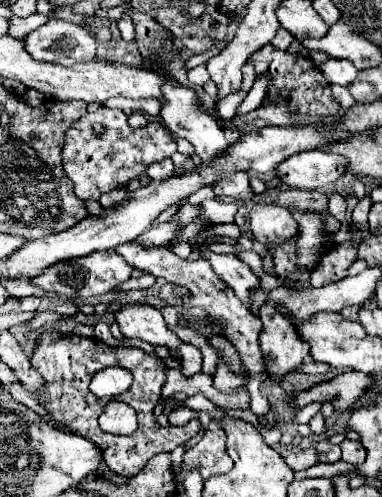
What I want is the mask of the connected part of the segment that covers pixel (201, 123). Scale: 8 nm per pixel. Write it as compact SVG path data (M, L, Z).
M166 84L164 98L166 100L162 104L162 120L164 120L166 128L170 128L178 138L186 138L188 142L192 142L196 148L196 154L200 156L202 162L210 162L214 156L224 152L224 148L228 148L228 140L224 136L224 130L220 126L216 126L218 122L202 110L200 100L194 90L184 88L184 86L168 86Z

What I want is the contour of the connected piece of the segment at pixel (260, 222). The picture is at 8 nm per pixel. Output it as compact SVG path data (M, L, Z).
M266 204L264 210L252 210L248 214L248 226L254 240L262 242L266 252L272 244L282 244L298 234L298 224L286 208Z

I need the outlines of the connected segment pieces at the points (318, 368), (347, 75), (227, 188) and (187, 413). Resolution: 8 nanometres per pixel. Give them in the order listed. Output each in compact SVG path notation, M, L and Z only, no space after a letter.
M304 362L300 366L300 372L306 372L306 374L326 374L330 370L328 364L320 364L320 362Z
M328 58L316 64L316 68L324 72L324 78L328 80L328 84L338 84L338 86L350 86L350 82L358 76L358 70L354 68L354 64L348 64L348 60Z
M246 172L234 174L220 184L214 184L214 194L216 196L228 196L232 200L242 200L242 202L250 202L256 198L256 194L250 188L250 178Z
M176 408L172 414L170 414L170 420L172 424L186 424L190 420L198 418L198 412L196 410L190 410L190 408Z

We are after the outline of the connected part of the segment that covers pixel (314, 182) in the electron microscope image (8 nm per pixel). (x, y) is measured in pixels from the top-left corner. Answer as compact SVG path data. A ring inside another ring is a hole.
M308 150L280 162L276 176L290 188L316 190L340 180L346 174L346 164L348 160L338 154Z

